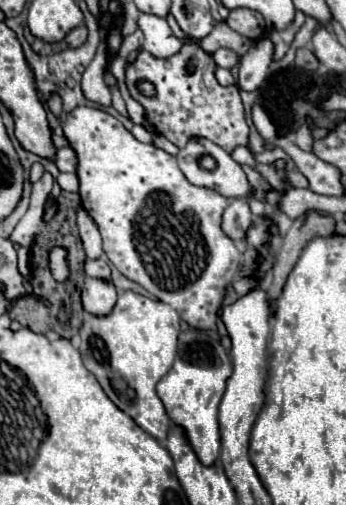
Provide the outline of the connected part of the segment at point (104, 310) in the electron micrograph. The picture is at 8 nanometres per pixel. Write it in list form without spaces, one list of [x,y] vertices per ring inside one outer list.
[[[87,278],[81,290],[83,308],[89,314],[109,314],[113,310],[113,302],[117,302],[117,290],[111,282]]]

